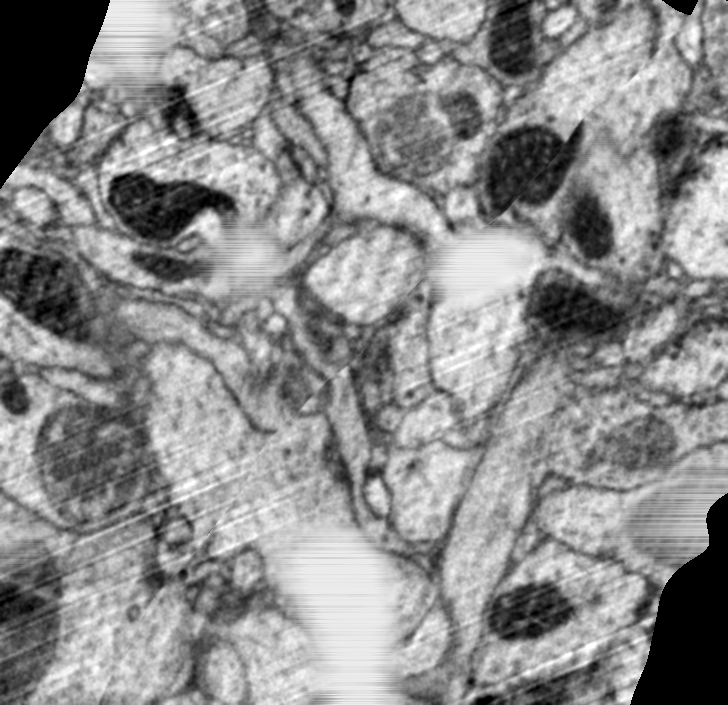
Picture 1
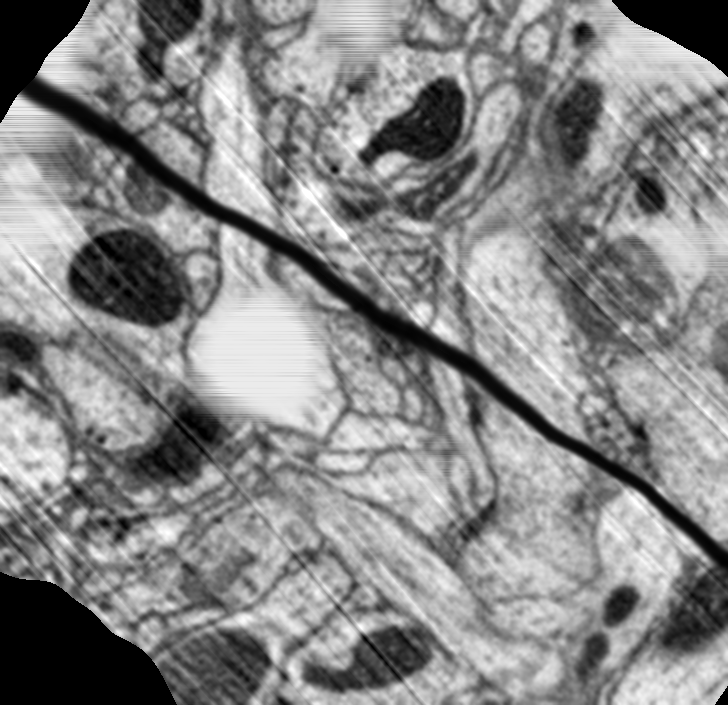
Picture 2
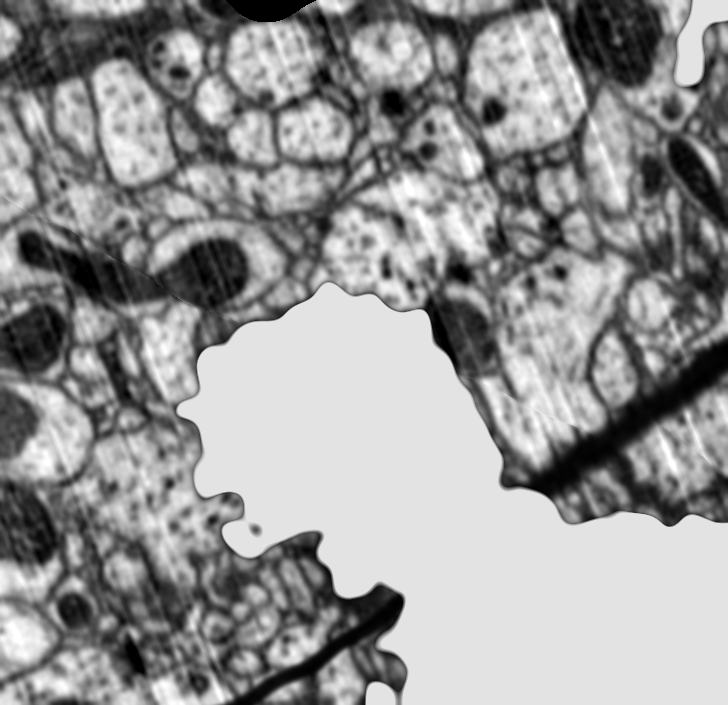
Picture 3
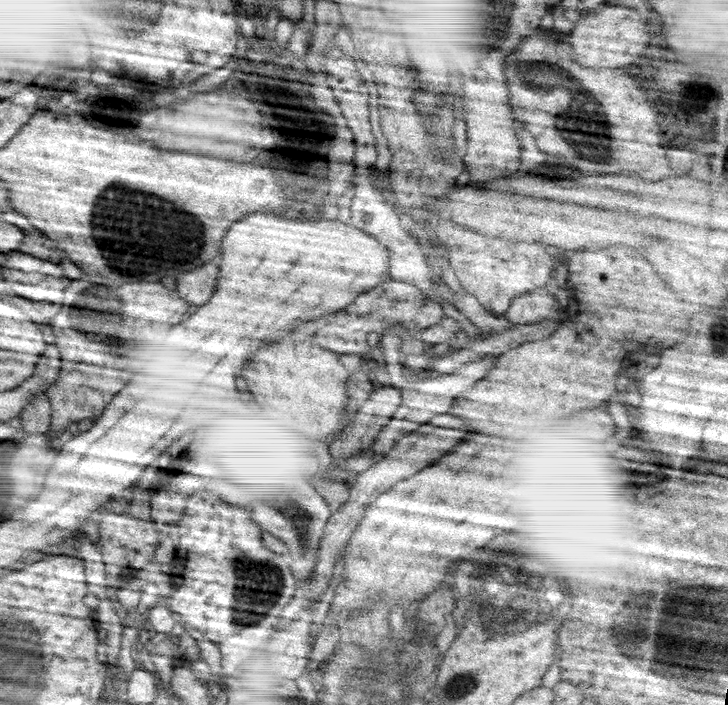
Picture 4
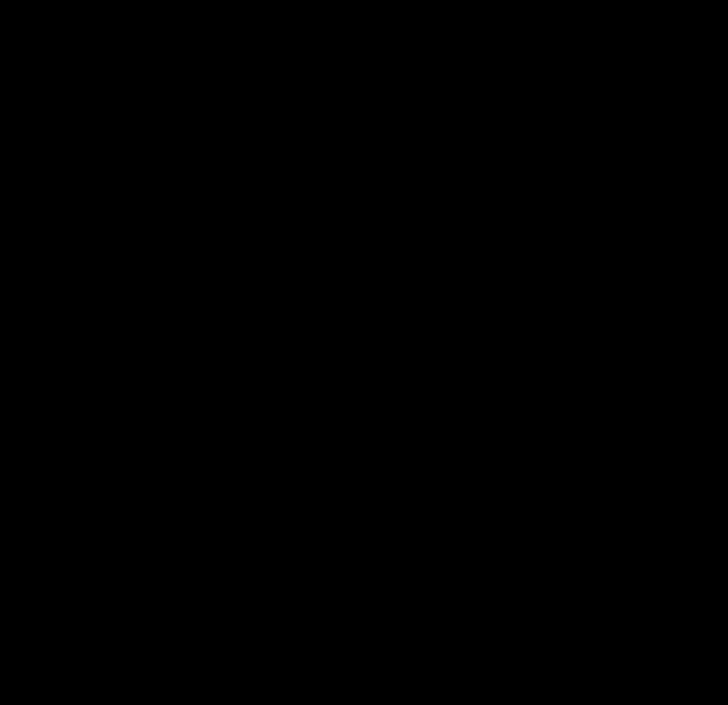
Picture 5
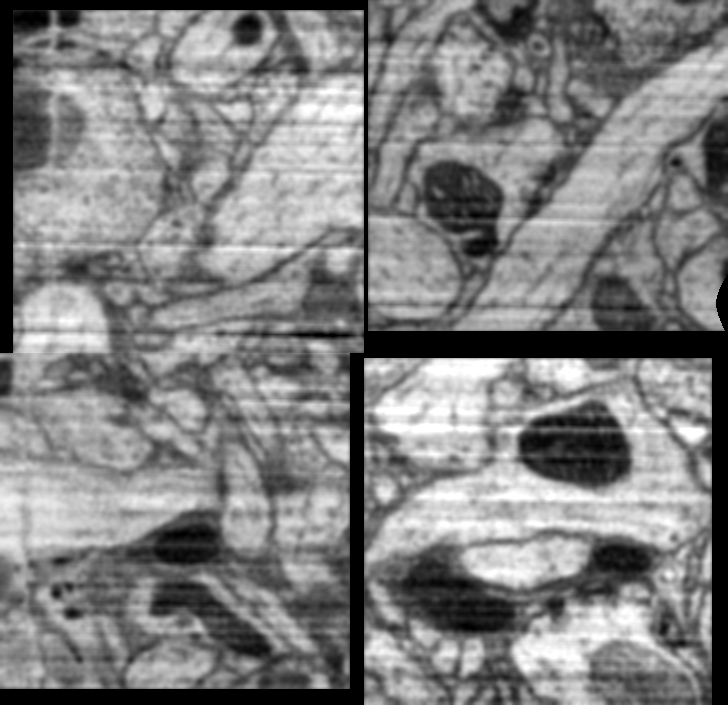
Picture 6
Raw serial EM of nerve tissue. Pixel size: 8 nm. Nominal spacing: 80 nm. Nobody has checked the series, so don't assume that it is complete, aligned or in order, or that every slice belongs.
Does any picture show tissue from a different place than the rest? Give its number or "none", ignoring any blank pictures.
3

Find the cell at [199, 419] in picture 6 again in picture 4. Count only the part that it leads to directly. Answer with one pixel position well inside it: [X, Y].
[534, 306]

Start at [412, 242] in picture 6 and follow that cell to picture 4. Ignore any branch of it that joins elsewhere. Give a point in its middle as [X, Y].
[301, 387]

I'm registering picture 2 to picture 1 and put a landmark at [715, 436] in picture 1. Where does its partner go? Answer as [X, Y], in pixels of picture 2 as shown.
[140, 618]

